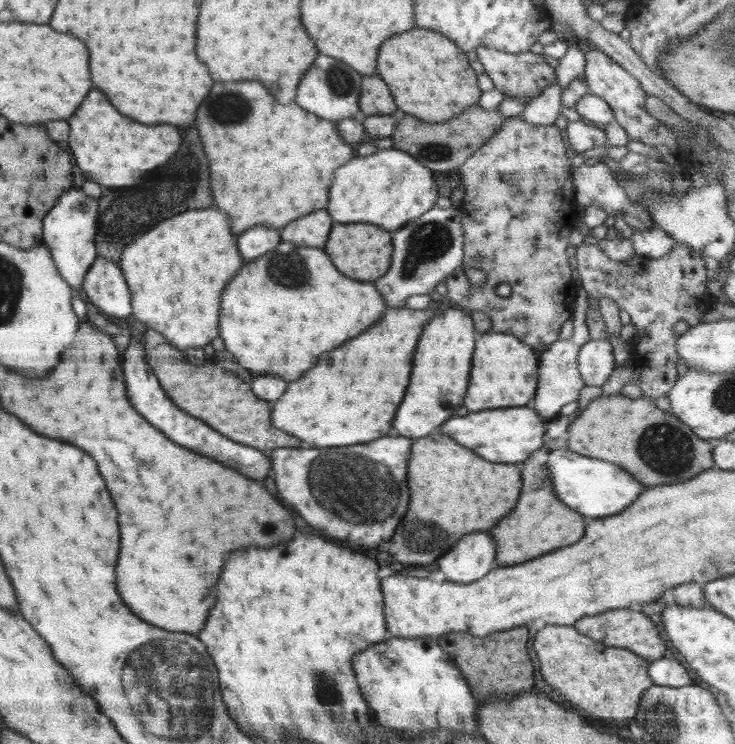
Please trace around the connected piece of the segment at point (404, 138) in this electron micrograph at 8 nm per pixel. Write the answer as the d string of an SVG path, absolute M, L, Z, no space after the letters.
M478 103L446 122L430 123L414 115L404 115L391 134L392 147L407 152L430 170L450 170L464 165L469 158L502 128L504 117L498 107L484 109Z

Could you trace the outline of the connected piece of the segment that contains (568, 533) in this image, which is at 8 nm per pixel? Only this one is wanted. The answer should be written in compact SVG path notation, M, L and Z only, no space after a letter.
M542 447L532 452L528 459L520 464L522 490L520 490L518 502L515 508L496 524L496 528L490 530L496 542L496 558L491 566L492 571L522 564L524 561L575 544L584 537L588 520L556 497L552 479L548 477L548 467L546 467L548 454L548 448Z

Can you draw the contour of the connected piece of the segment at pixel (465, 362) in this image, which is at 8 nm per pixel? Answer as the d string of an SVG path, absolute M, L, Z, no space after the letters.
M456 306L439 314L436 312L436 316L428 320L420 334L415 358L412 360L412 378L408 386L408 394L412 396L404 396L392 422L392 428L398 435L413 440L424 438L440 428L446 420L450 420L458 406L462 406L470 378L471 360L477 339L475 334L470 312Z

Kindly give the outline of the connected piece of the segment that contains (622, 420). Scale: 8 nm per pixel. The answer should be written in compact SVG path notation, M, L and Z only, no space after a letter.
M619 392L612 395L602 394L592 400L586 409L578 412L578 416L568 429L568 434L568 449L582 456L591 456L614 463L634 474L640 483L646 485L646 488L686 482L701 472L714 468L712 452L715 442L698 438L687 424L672 413L660 410L656 407L654 399L645 396L630 398Z

